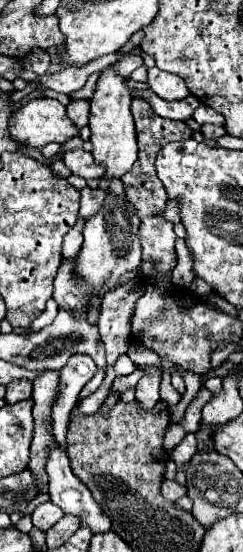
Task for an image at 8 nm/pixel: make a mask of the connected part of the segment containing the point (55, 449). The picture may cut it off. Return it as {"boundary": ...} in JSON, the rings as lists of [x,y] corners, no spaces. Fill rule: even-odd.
{"boundary":[[[55,441],[51,445],[51,457],[47,459],[49,495],[65,515],[73,515],[81,521],[81,527],[89,527],[91,533],[111,531],[111,521],[103,517],[91,491],[73,475],[67,451]]]}

